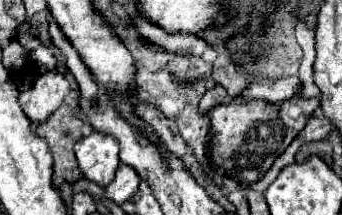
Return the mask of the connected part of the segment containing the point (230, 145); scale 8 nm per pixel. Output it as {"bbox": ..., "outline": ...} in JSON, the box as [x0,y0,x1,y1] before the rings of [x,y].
{"bbox":[207,96,319,186],"outline":[[[235,96],[227,104],[213,106],[207,114],[211,116],[211,160],[213,164],[225,168],[227,176],[237,184],[249,186],[265,176],[265,172],[273,166],[275,158],[285,152],[285,148],[297,138],[297,134],[305,128],[311,114],[319,108],[319,98],[289,98],[285,102],[267,102],[267,100],[245,100]]]}

